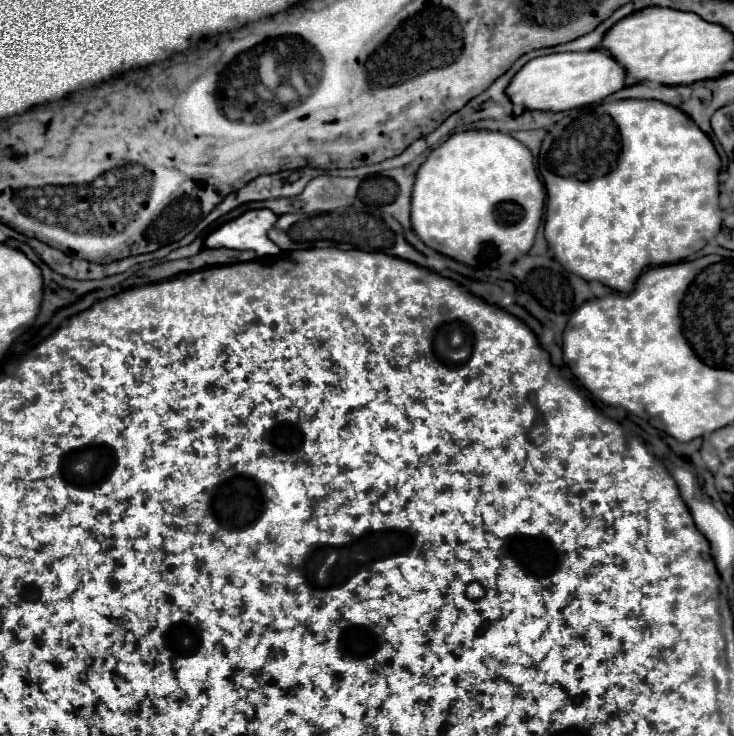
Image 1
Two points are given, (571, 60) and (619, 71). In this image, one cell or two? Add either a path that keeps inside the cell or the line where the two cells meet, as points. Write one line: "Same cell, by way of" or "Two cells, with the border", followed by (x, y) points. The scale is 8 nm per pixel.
Same cell, by way of (617, 69)

